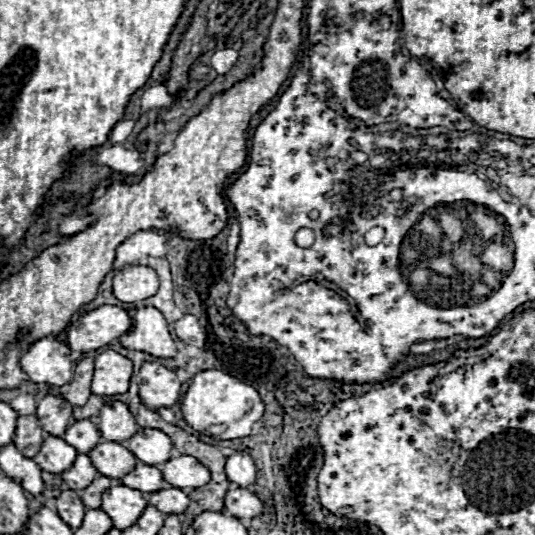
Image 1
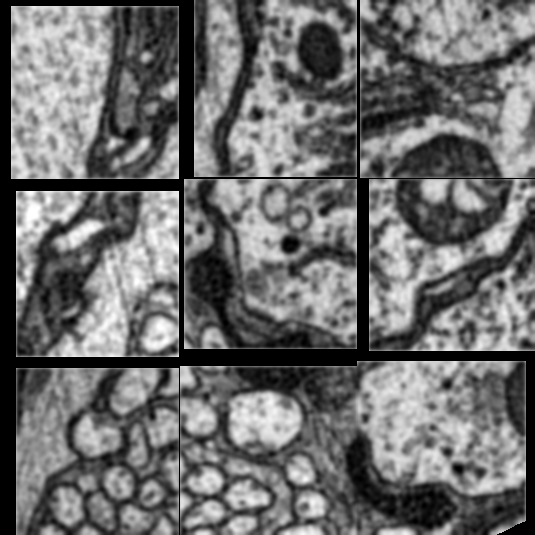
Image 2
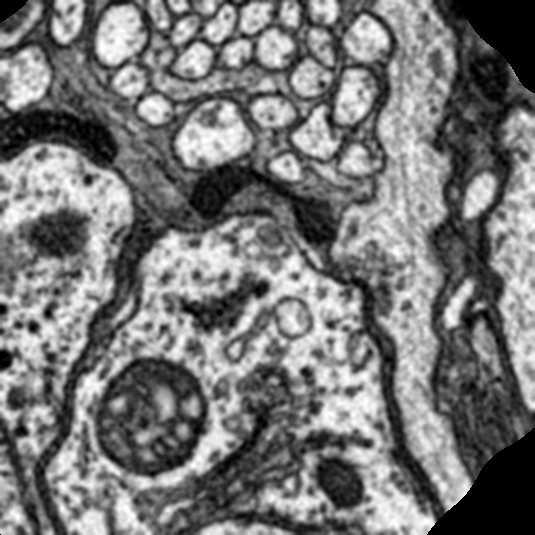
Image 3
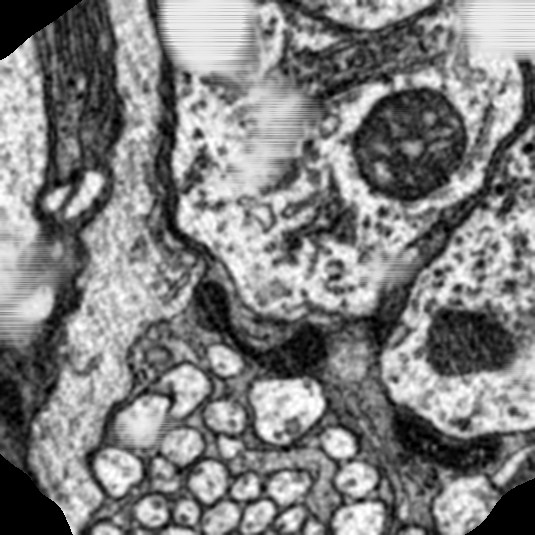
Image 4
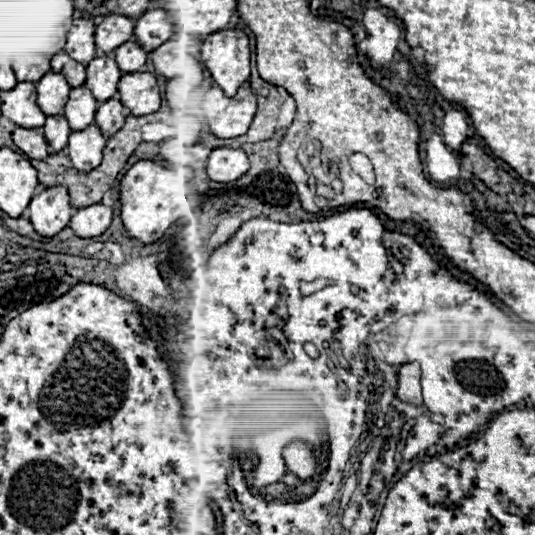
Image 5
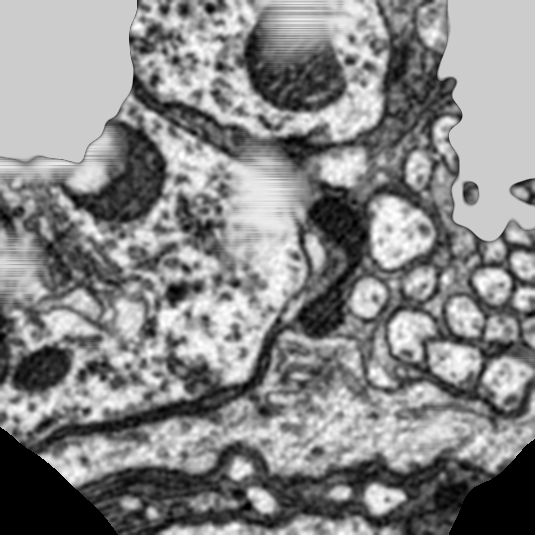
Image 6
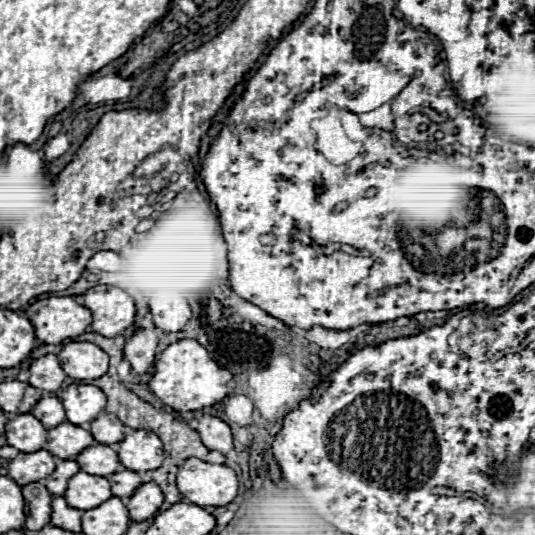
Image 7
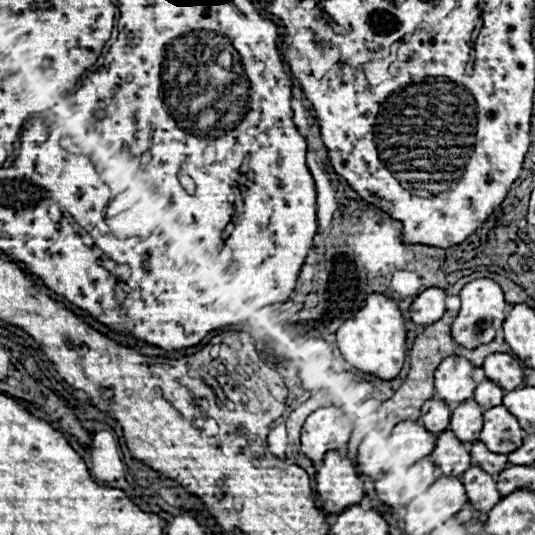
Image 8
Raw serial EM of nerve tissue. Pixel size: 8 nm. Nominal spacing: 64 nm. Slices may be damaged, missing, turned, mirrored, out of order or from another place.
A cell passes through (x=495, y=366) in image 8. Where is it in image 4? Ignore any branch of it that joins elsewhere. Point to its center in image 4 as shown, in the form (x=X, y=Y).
(x=314, y=534)

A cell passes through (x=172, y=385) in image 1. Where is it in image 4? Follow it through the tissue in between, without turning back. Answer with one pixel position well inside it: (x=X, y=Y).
(x=226, y=417)

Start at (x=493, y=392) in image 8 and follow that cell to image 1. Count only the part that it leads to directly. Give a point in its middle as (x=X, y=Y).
(x=171, y=501)

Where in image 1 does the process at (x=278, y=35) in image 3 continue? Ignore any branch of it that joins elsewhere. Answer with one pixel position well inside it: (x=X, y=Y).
(x=117, y=425)

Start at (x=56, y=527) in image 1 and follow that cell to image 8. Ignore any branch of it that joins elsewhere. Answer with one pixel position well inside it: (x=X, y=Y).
(x=516, y=519)

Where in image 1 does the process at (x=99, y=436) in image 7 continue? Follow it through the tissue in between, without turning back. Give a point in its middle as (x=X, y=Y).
(x=154, y=448)

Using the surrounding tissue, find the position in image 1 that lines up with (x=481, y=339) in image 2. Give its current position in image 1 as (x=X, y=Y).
(x=435, y=404)

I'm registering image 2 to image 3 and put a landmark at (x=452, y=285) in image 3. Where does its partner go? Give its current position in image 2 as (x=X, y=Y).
(x=122, y=172)

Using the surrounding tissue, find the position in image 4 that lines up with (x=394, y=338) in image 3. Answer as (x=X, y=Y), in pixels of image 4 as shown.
(x=159, y=172)

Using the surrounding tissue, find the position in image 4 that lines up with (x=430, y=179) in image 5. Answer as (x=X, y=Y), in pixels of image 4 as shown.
(x=104, y=190)

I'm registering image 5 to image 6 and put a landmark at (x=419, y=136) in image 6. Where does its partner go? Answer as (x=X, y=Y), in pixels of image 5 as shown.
(x=70, y=235)

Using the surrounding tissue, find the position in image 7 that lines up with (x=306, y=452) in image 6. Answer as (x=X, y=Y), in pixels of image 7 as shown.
(x=116, y=156)

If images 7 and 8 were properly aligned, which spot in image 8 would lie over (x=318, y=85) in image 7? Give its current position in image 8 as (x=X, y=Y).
(x=85, y=237)

